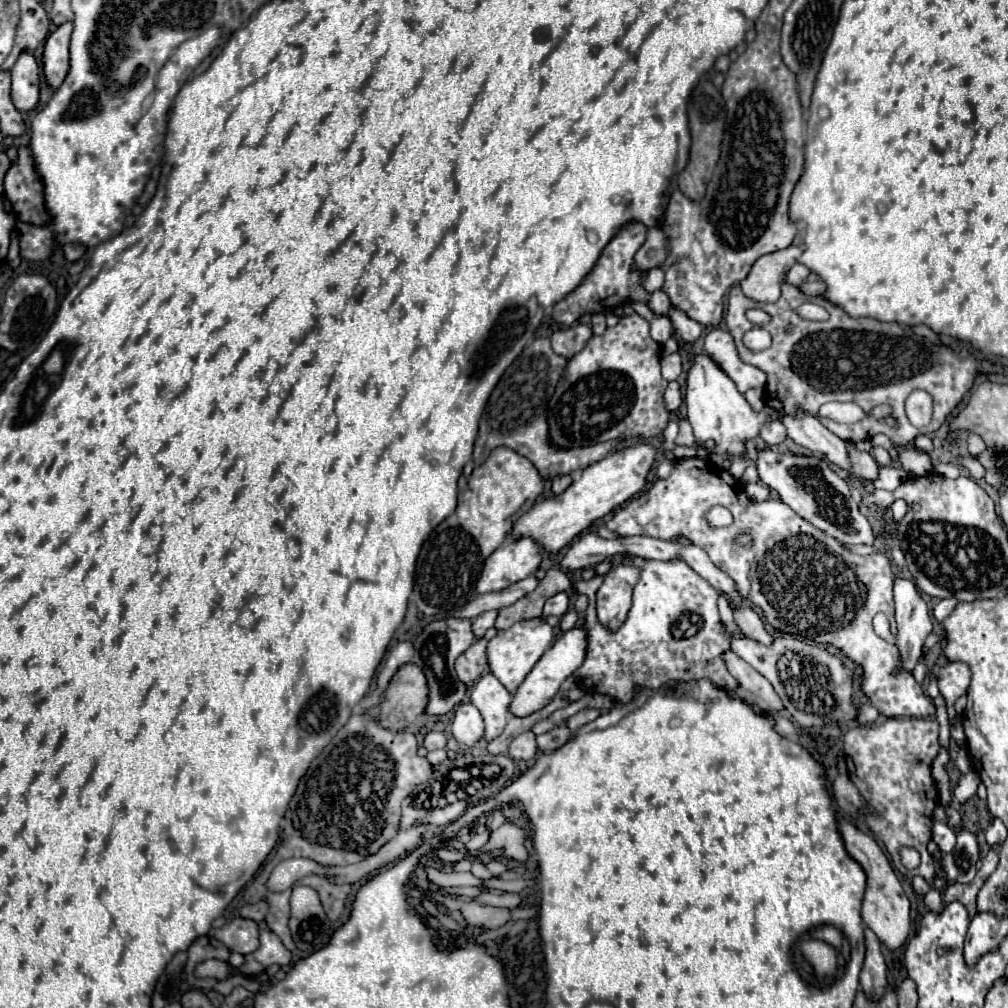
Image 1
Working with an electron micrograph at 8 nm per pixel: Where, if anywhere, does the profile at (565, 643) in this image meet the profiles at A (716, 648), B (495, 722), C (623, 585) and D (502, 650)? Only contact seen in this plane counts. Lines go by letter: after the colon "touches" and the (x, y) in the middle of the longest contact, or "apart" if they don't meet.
A: touches (584, 651)
B: touches (508, 705)
C: apart
D: touches (535, 664)

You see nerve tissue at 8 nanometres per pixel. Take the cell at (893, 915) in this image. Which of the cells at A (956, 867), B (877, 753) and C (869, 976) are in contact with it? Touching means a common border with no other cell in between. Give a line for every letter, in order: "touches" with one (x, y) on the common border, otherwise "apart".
A: apart
B: touches (884, 850)
C: touches (875, 934)

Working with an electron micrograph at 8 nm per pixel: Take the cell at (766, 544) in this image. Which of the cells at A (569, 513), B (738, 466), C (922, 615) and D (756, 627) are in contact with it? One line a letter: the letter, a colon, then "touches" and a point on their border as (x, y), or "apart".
A: touches (625, 502)
B: touches (732, 476)
C: touches (893, 600)
D: touches (761, 617)

